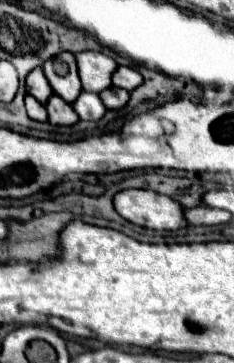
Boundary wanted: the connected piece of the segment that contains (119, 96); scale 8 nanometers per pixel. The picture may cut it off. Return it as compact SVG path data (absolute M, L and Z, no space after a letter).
M110 86L110 88L106 88L106 90L100 94L100 98L102 98L102 102L104 102L104 106L106 106L108 110L120 110L120 108L126 106L130 94L128 94L126 90L122 90L122 88Z

